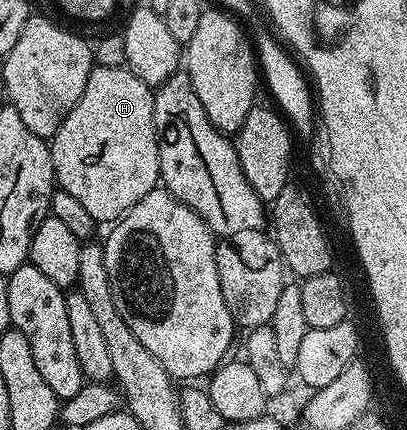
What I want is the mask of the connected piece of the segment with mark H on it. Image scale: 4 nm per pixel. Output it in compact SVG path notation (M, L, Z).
M95 67L84 95L49 138L57 188L73 195L96 223L113 223L159 184L160 159L151 86L123 67Z

